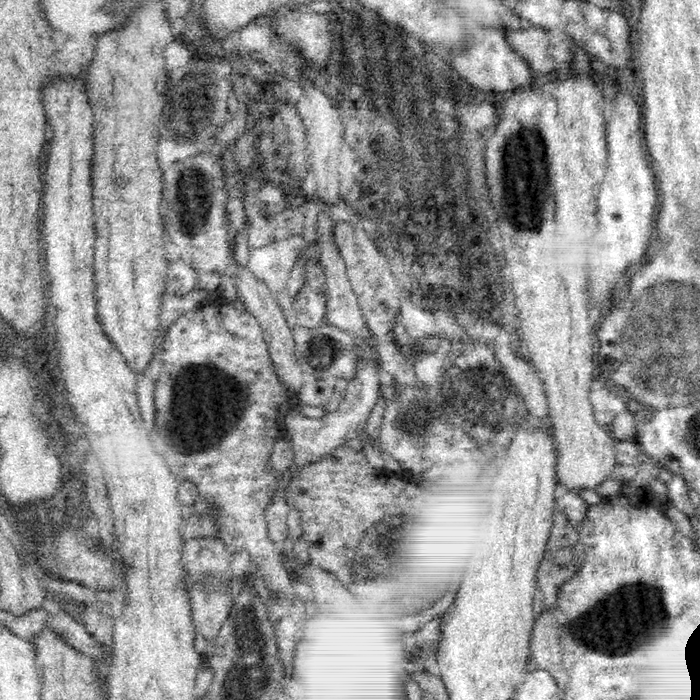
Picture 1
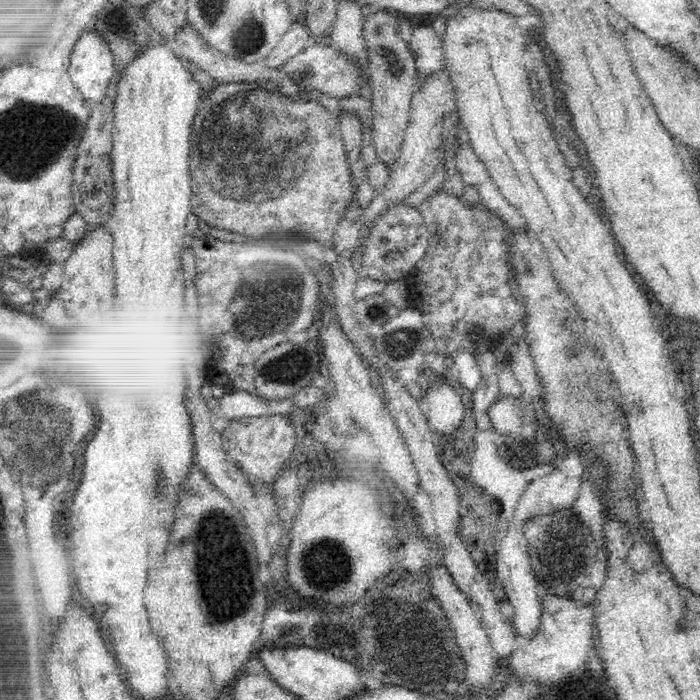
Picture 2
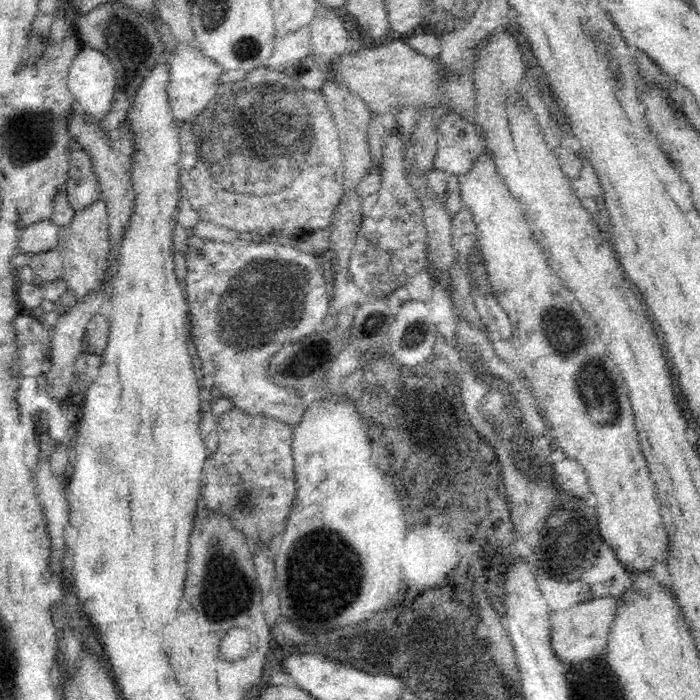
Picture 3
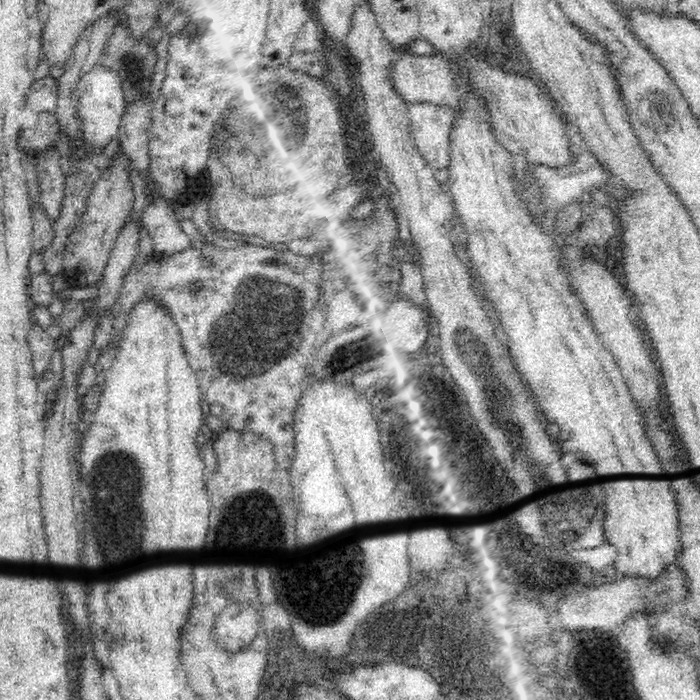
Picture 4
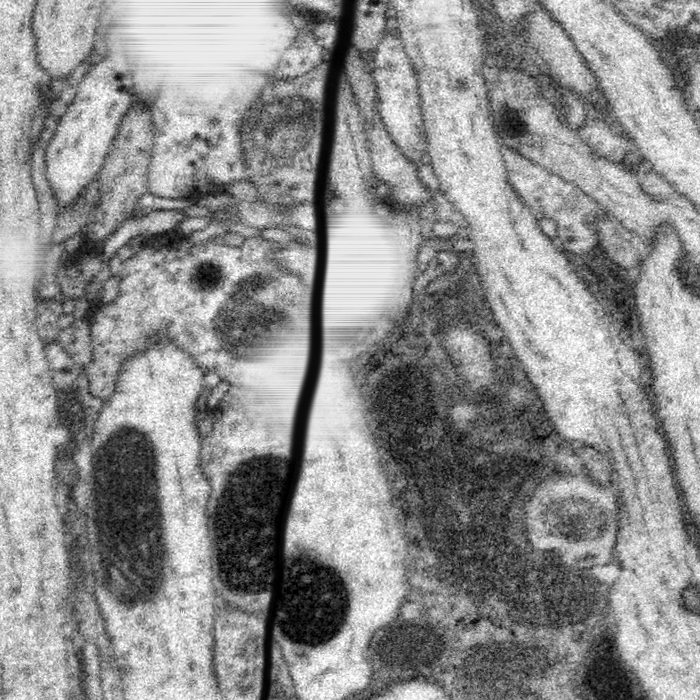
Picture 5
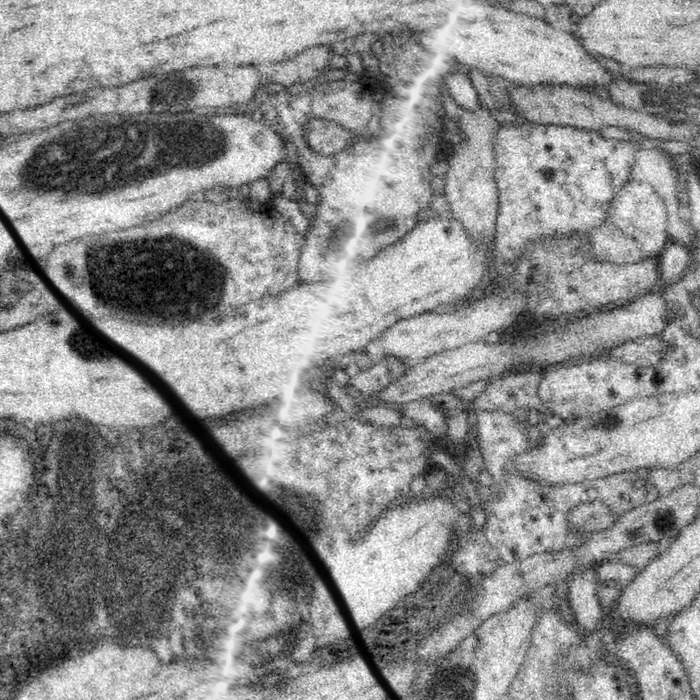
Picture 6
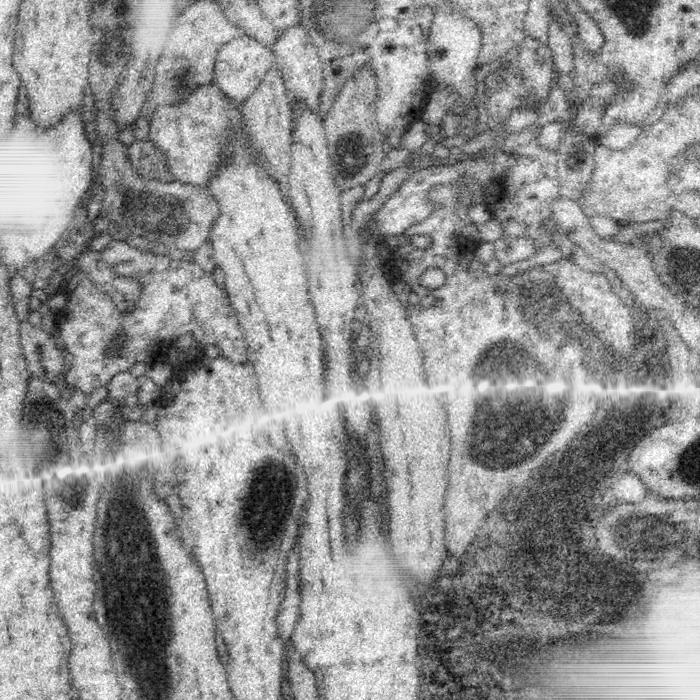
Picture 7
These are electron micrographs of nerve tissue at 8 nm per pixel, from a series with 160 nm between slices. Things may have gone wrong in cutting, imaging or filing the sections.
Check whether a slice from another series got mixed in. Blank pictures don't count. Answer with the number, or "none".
none

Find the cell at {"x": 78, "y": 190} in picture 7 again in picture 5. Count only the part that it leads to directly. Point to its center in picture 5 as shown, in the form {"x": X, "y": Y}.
{"x": 86, "y": 132}

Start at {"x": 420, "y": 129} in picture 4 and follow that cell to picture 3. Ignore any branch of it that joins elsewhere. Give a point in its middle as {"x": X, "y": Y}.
{"x": 458, "y": 144}

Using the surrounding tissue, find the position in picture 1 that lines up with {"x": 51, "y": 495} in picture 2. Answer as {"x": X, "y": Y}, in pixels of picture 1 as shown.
{"x": 674, "y": 276}

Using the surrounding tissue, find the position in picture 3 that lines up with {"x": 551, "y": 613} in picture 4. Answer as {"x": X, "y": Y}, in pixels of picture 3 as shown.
{"x": 555, "y": 632}

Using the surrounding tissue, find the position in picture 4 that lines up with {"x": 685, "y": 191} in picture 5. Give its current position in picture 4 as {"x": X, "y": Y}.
{"x": 689, "y": 198}

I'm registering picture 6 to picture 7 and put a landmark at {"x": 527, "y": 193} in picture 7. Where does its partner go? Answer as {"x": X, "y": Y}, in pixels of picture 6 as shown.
{"x": 517, "y": 519}

